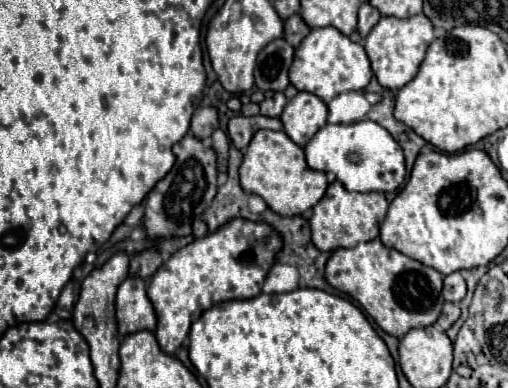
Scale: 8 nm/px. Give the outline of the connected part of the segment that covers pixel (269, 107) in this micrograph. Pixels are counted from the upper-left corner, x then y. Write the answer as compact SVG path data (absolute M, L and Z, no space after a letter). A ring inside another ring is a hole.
M276 92L272 98L266 98L262 104L260 104L260 114L262 116L268 116L268 118L278 118L282 108L286 104L286 98L282 92Z

